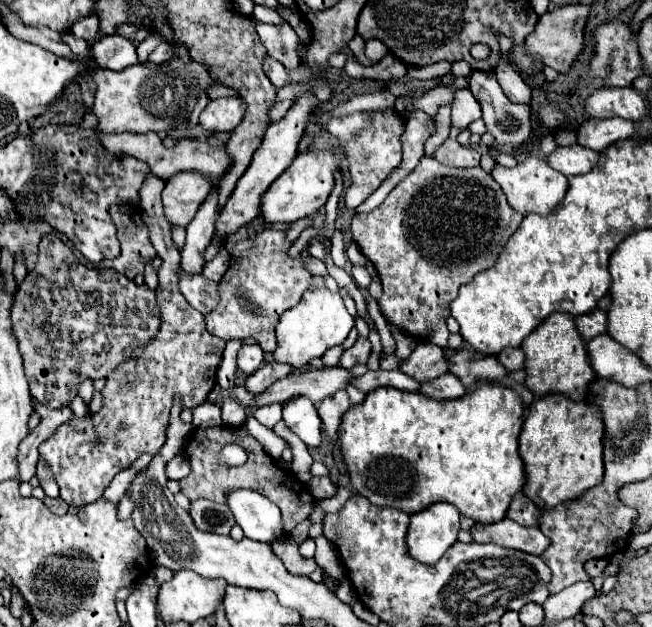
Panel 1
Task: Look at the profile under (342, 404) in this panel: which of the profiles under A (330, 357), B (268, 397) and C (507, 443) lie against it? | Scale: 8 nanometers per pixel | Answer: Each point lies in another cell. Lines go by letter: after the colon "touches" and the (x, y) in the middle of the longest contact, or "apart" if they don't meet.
A: apart
B: touches (330, 394)
C: touches (340, 424)

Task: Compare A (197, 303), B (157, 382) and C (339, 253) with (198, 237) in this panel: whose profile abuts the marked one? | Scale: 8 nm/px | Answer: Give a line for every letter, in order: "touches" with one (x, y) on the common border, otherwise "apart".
A: touches (189, 274)
B: touches (180, 259)
C: apart

